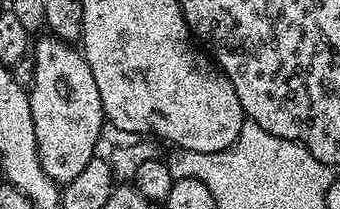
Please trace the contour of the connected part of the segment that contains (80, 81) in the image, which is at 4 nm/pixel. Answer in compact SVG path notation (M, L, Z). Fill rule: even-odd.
M44 36L32 43L33 87L28 87L31 120L35 120L35 144L39 164L58 184L75 180L98 153L97 141L107 119L99 100L99 88L84 53L61 38Z

